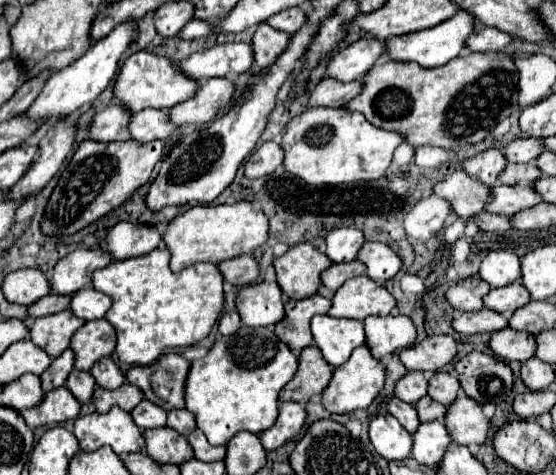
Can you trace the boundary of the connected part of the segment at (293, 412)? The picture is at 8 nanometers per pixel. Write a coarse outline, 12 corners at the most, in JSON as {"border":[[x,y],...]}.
{"border":[[296,402],[278,406],[278,420],[258,438],[266,450],[292,440],[306,422]]}

